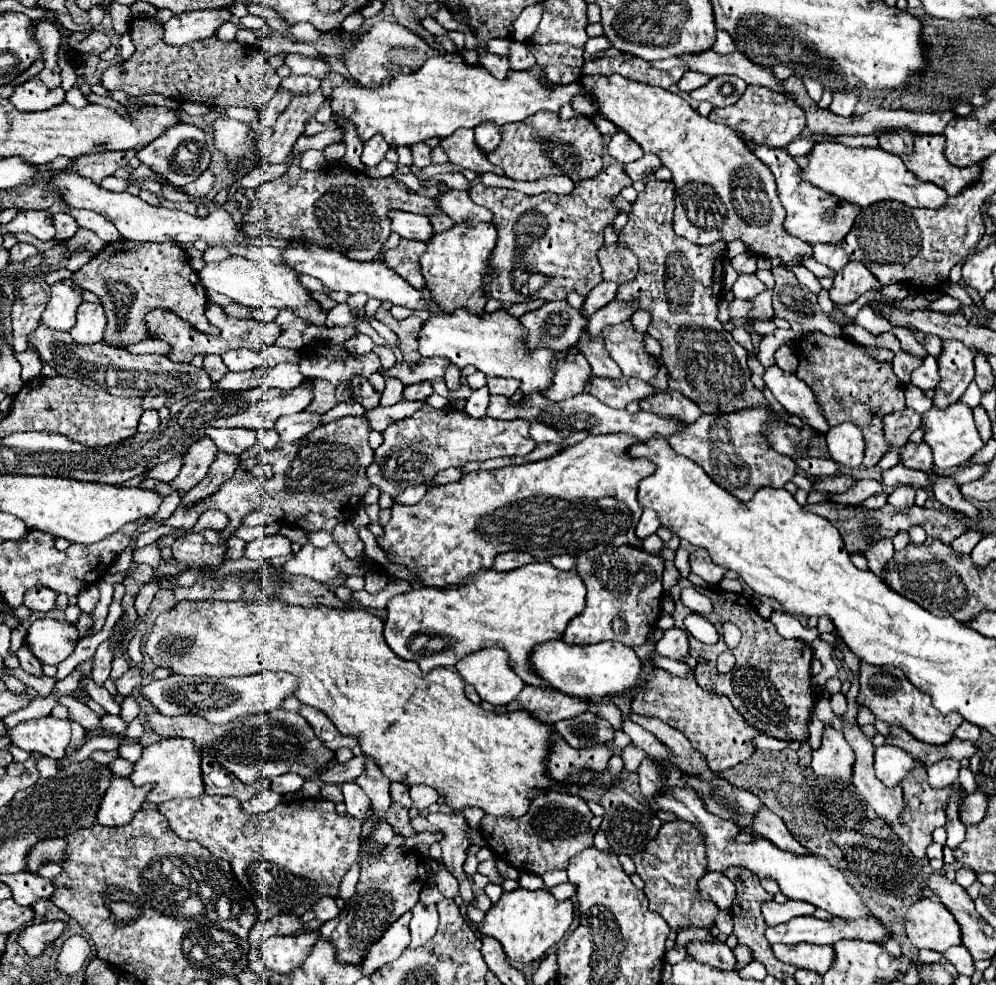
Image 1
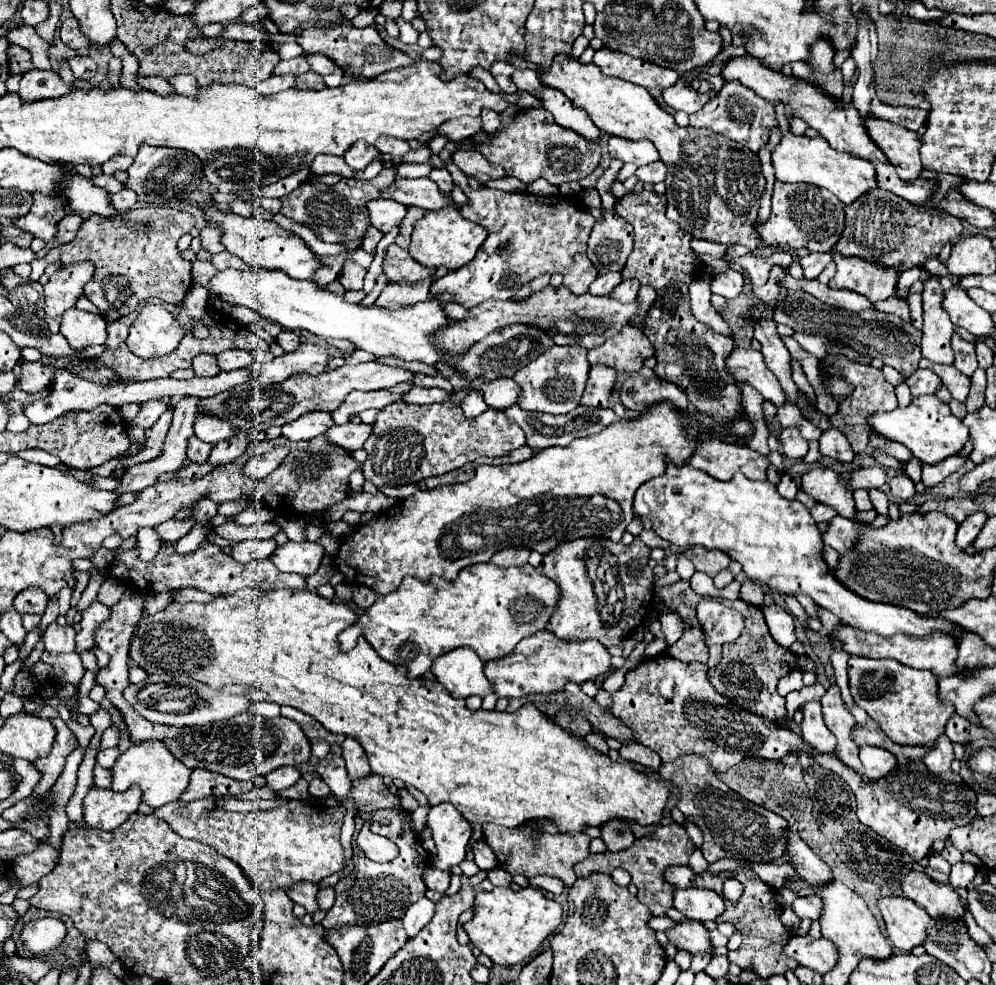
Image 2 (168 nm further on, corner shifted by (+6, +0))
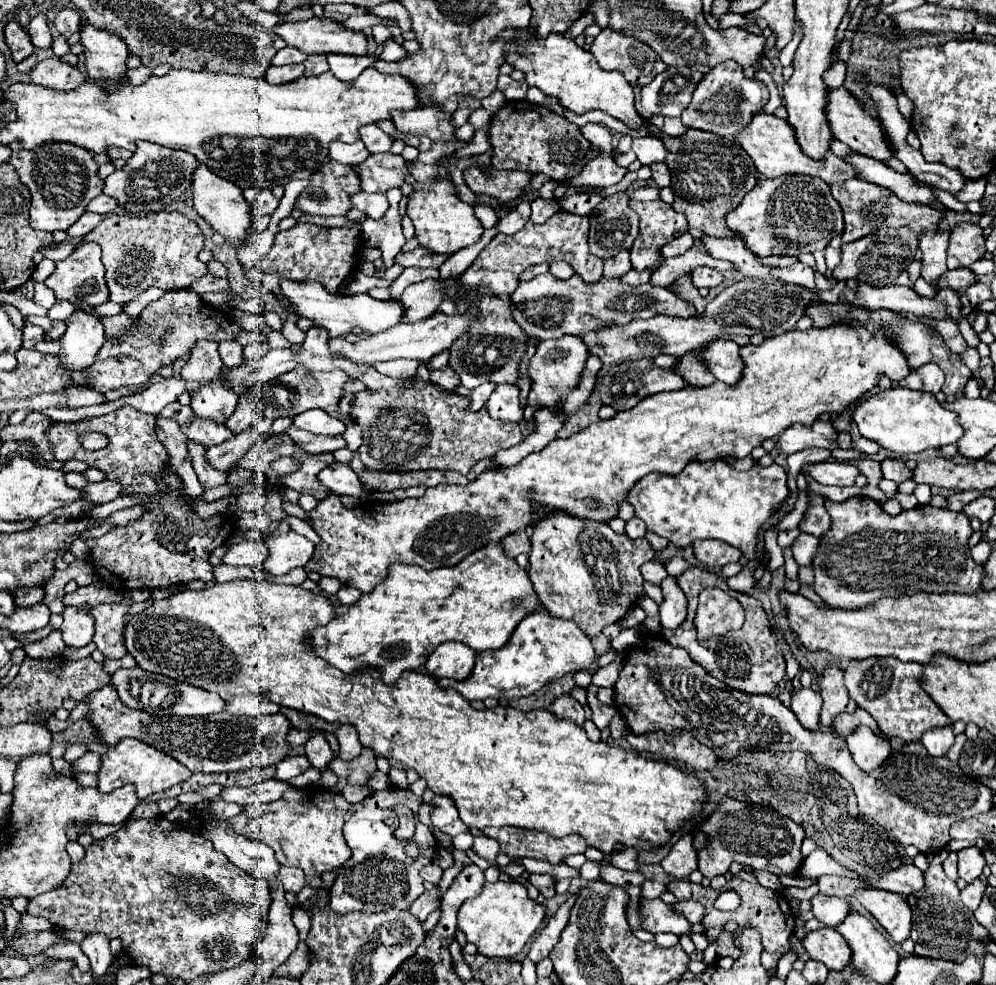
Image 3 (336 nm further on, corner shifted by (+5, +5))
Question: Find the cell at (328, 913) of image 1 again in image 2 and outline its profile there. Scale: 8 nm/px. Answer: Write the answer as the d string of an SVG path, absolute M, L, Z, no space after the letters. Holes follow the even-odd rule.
M304 881L300 885L296 885L296 889L288 889L288 895L294 903L306 907L306 911L310 915L314 915L318 911L318 901L316 901L316 895L320 891L320 885L316 883L310 883L310 881Z

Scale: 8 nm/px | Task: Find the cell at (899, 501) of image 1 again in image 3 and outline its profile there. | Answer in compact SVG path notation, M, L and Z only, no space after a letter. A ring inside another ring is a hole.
M887 456L881 462L881 468L883 468L883 478L887 480L893 480L897 484L901 484L903 480L909 480L909 468L905 464L905 458L901 456Z

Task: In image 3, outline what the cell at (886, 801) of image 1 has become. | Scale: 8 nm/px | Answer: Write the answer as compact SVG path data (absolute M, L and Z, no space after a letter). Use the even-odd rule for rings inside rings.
M829 664L819 678L819 688L821 688L821 698L823 698L823 708L819 716L821 732L833 732L831 722L837 714L845 712L845 706L849 702L847 688L843 684L843 670L835 664Z

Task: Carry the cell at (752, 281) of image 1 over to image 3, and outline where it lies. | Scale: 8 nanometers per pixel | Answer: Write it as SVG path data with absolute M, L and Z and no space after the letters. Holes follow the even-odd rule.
M701 266L701 268L691 270L689 276L691 276L691 284L695 288L703 288L703 286L713 288L713 286L719 286L723 282L721 272L715 270L715 268L707 268L707 266Z

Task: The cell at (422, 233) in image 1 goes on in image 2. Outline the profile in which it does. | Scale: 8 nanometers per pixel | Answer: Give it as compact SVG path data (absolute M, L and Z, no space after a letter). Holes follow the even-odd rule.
M374 199L368 203L368 213L372 225L378 231L388 233L390 229L400 227L402 219L406 217L406 207L394 199Z

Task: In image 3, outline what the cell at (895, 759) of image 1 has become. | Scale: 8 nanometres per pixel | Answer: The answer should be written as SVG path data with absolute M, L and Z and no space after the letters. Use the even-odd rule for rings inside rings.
M865 726L855 728L845 740L853 760L865 772L871 772L877 766L881 766L883 760L891 754L889 740L877 736L871 728L865 728Z

